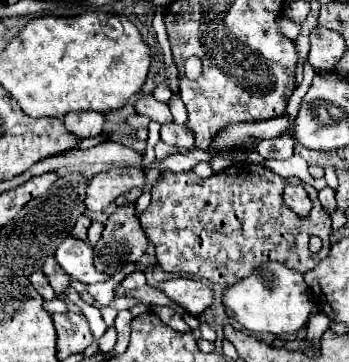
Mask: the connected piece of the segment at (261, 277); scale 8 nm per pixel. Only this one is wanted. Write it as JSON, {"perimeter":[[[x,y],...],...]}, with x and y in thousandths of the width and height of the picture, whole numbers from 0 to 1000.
{"perimeter":[[[768,727],[739,738],[716,765],[670,782],[642,809],[648,865],[676,881],[711,914],[762,914],[791,931],[819,931],[854,920],[883,898],[883,876],[900,854],[894,804],[871,782],[865,754],[825,743],[802,727]]]}

